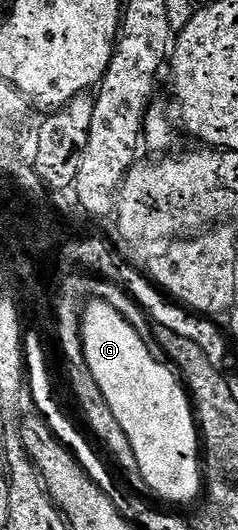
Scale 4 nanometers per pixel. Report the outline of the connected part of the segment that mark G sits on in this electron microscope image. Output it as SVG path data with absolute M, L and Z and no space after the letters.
M105 298L94 299L80 313L87 366L135 452L148 491L173 504L185 504L198 495L197 500L203 492L203 464L199 459L199 427L190 393L164 359L153 357L132 322L108 303L111 302Z

